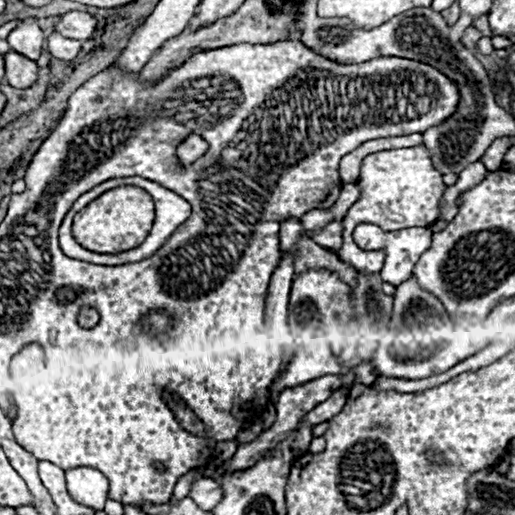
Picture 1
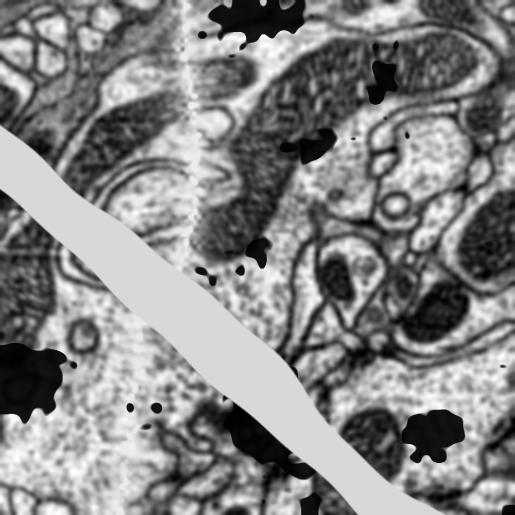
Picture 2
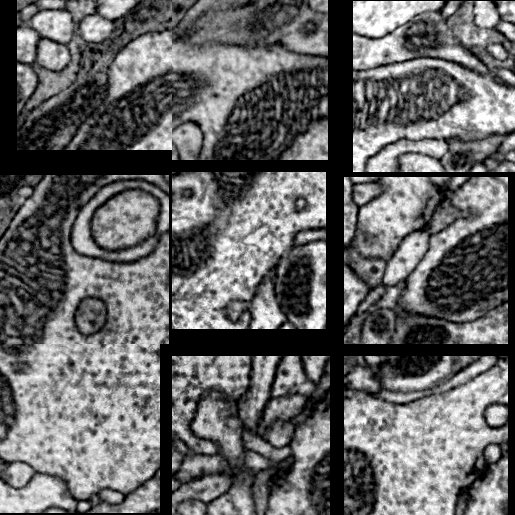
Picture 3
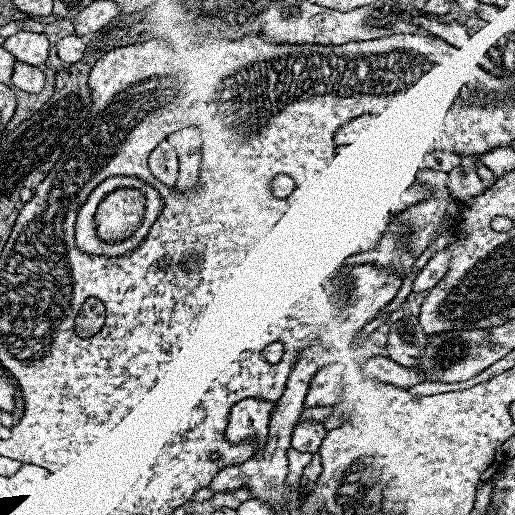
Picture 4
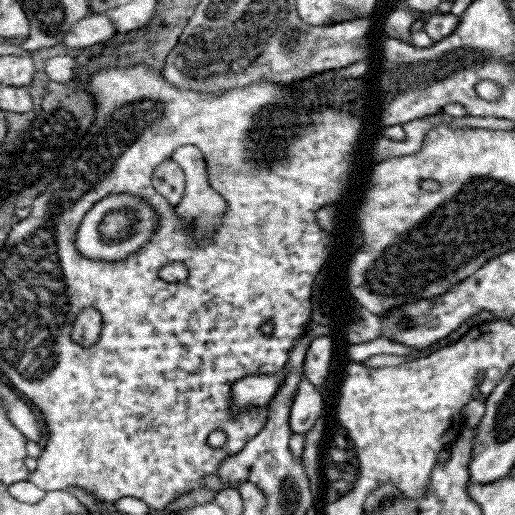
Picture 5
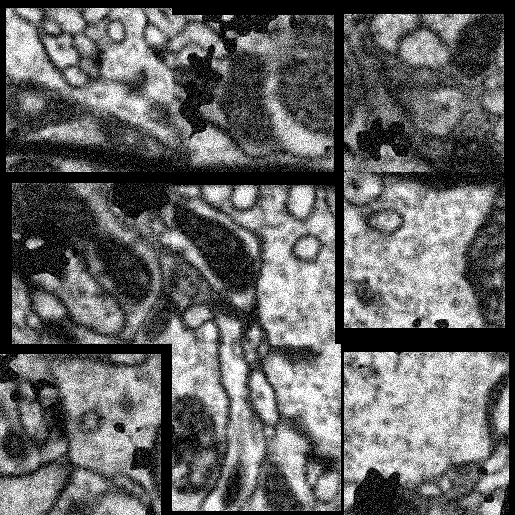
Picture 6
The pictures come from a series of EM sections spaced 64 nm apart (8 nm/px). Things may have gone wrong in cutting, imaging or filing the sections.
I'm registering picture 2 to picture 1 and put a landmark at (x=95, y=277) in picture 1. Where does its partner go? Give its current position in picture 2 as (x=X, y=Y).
(x=92, y=301)

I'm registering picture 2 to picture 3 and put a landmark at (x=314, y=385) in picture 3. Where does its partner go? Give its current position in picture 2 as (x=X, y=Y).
(x=350, y=339)

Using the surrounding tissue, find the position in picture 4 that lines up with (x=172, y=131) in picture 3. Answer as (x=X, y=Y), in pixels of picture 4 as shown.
(x=172, y=134)

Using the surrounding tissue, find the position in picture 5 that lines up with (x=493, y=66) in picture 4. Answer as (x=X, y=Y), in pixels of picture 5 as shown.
(x=419, y=44)

